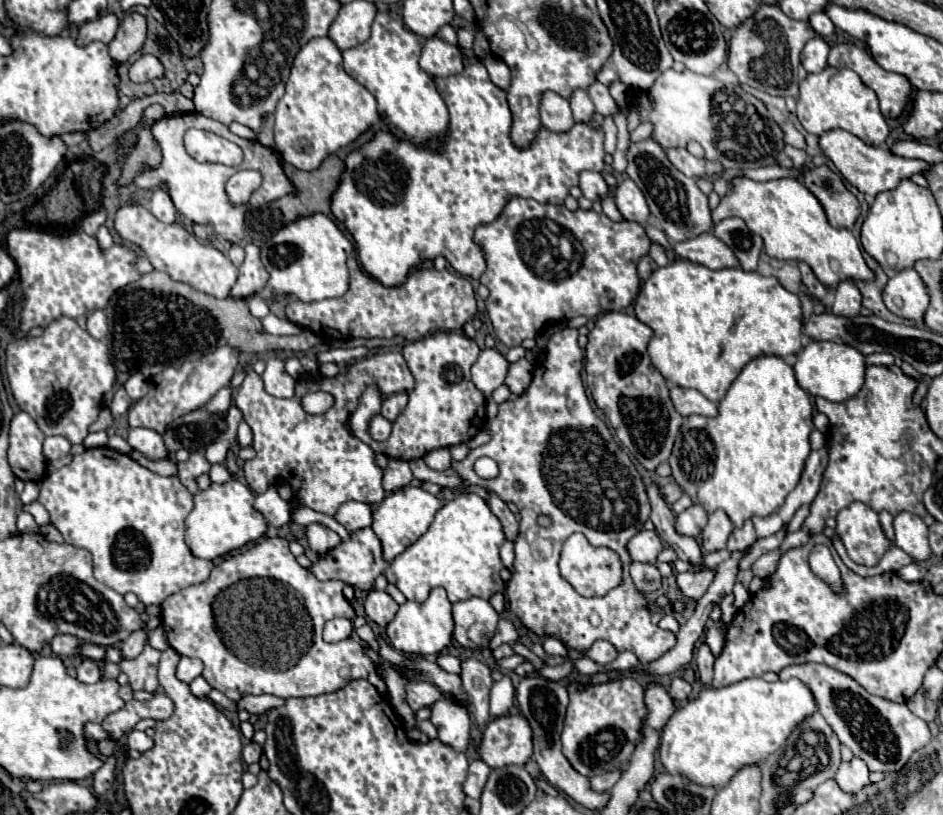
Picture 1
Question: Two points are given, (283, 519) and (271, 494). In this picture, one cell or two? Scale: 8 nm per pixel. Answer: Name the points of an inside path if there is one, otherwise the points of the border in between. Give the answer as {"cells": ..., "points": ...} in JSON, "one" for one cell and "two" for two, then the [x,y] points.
{"cells":"one","points":[[278,507]]}

